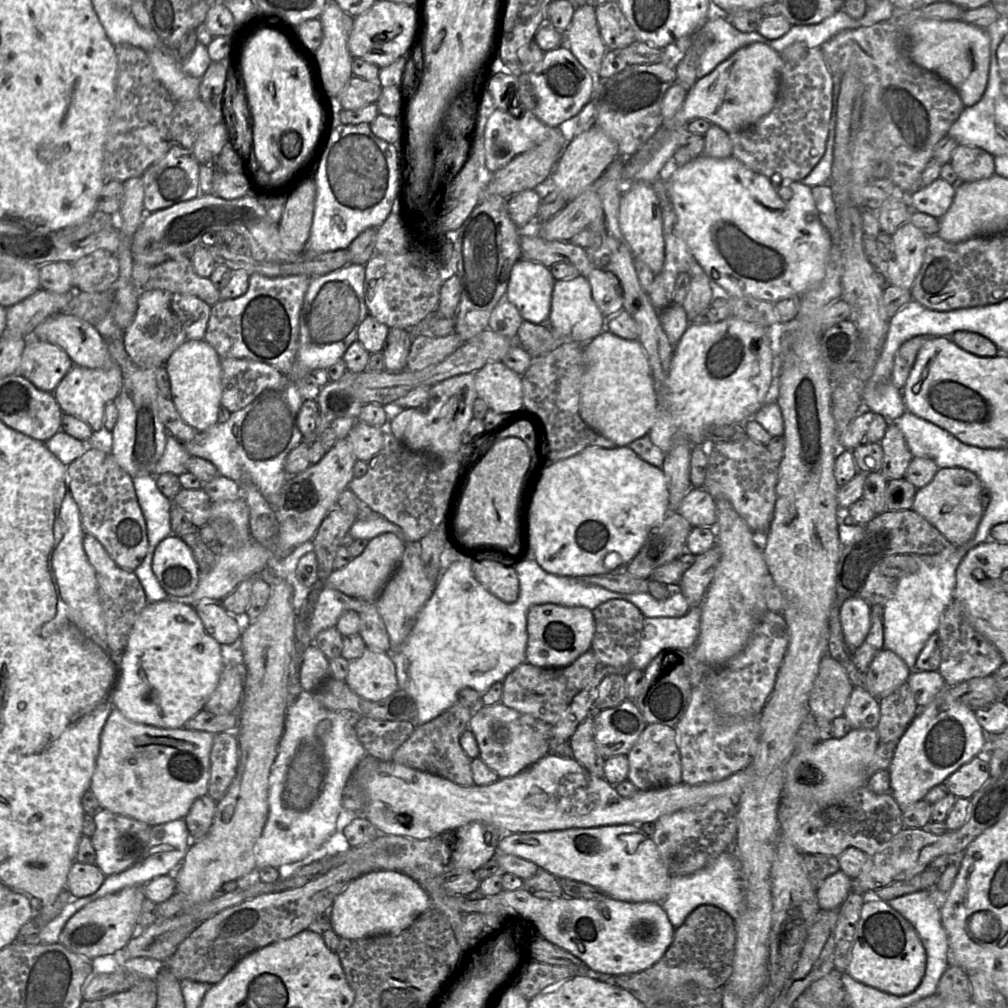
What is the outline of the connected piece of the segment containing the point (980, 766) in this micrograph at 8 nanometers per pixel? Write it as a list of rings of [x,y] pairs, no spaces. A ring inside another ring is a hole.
[[[977,755],[963,764],[946,780],[950,794],[957,798],[971,797],[988,781],[989,763],[984,755]]]

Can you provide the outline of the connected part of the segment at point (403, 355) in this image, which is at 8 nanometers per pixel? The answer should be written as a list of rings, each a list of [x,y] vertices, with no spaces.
[[[390,328],[383,349],[387,371],[402,371],[405,369],[412,338],[410,330]]]

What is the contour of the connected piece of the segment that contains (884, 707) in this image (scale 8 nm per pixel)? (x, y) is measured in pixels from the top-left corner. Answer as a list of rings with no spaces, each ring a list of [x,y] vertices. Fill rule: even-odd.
[[[905,682],[892,694],[878,700],[880,719],[876,730],[879,741],[898,743],[920,710],[908,682]]]

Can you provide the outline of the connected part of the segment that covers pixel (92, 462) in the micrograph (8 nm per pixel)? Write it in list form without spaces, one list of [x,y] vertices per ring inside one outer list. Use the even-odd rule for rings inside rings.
[[[95,448],[87,450],[67,466],[68,487],[78,505],[84,532],[95,536],[109,556],[121,568],[134,571],[144,560],[148,550],[146,521],[134,490],[133,478],[117,463],[111,452]]]

